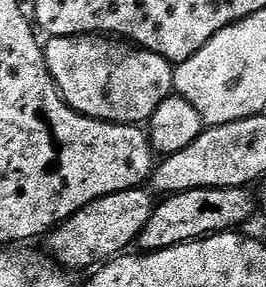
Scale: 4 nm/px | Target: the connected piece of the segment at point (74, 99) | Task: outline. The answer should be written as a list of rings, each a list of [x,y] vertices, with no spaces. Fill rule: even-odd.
[[[103,34],[89,36],[53,36],[46,41],[47,65],[53,74],[59,92],[67,99],[67,105],[82,116],[94,120],[107,120],[110,124],[142,125],[150,121],[152,114],[175,92],[175,68],[161,54],[147,52],[119,38],[108,38]]]

